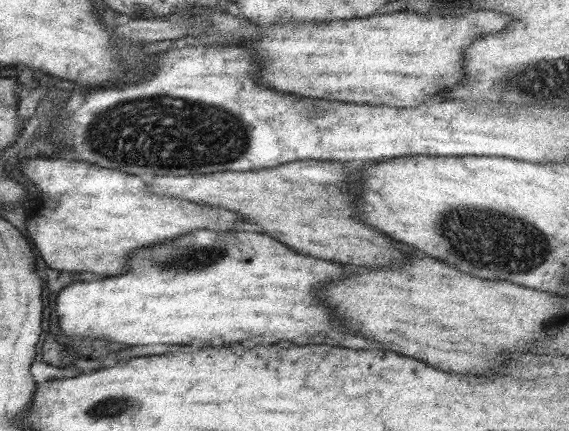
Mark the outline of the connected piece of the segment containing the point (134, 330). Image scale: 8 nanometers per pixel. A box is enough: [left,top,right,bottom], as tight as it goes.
[55,229,347,345]

